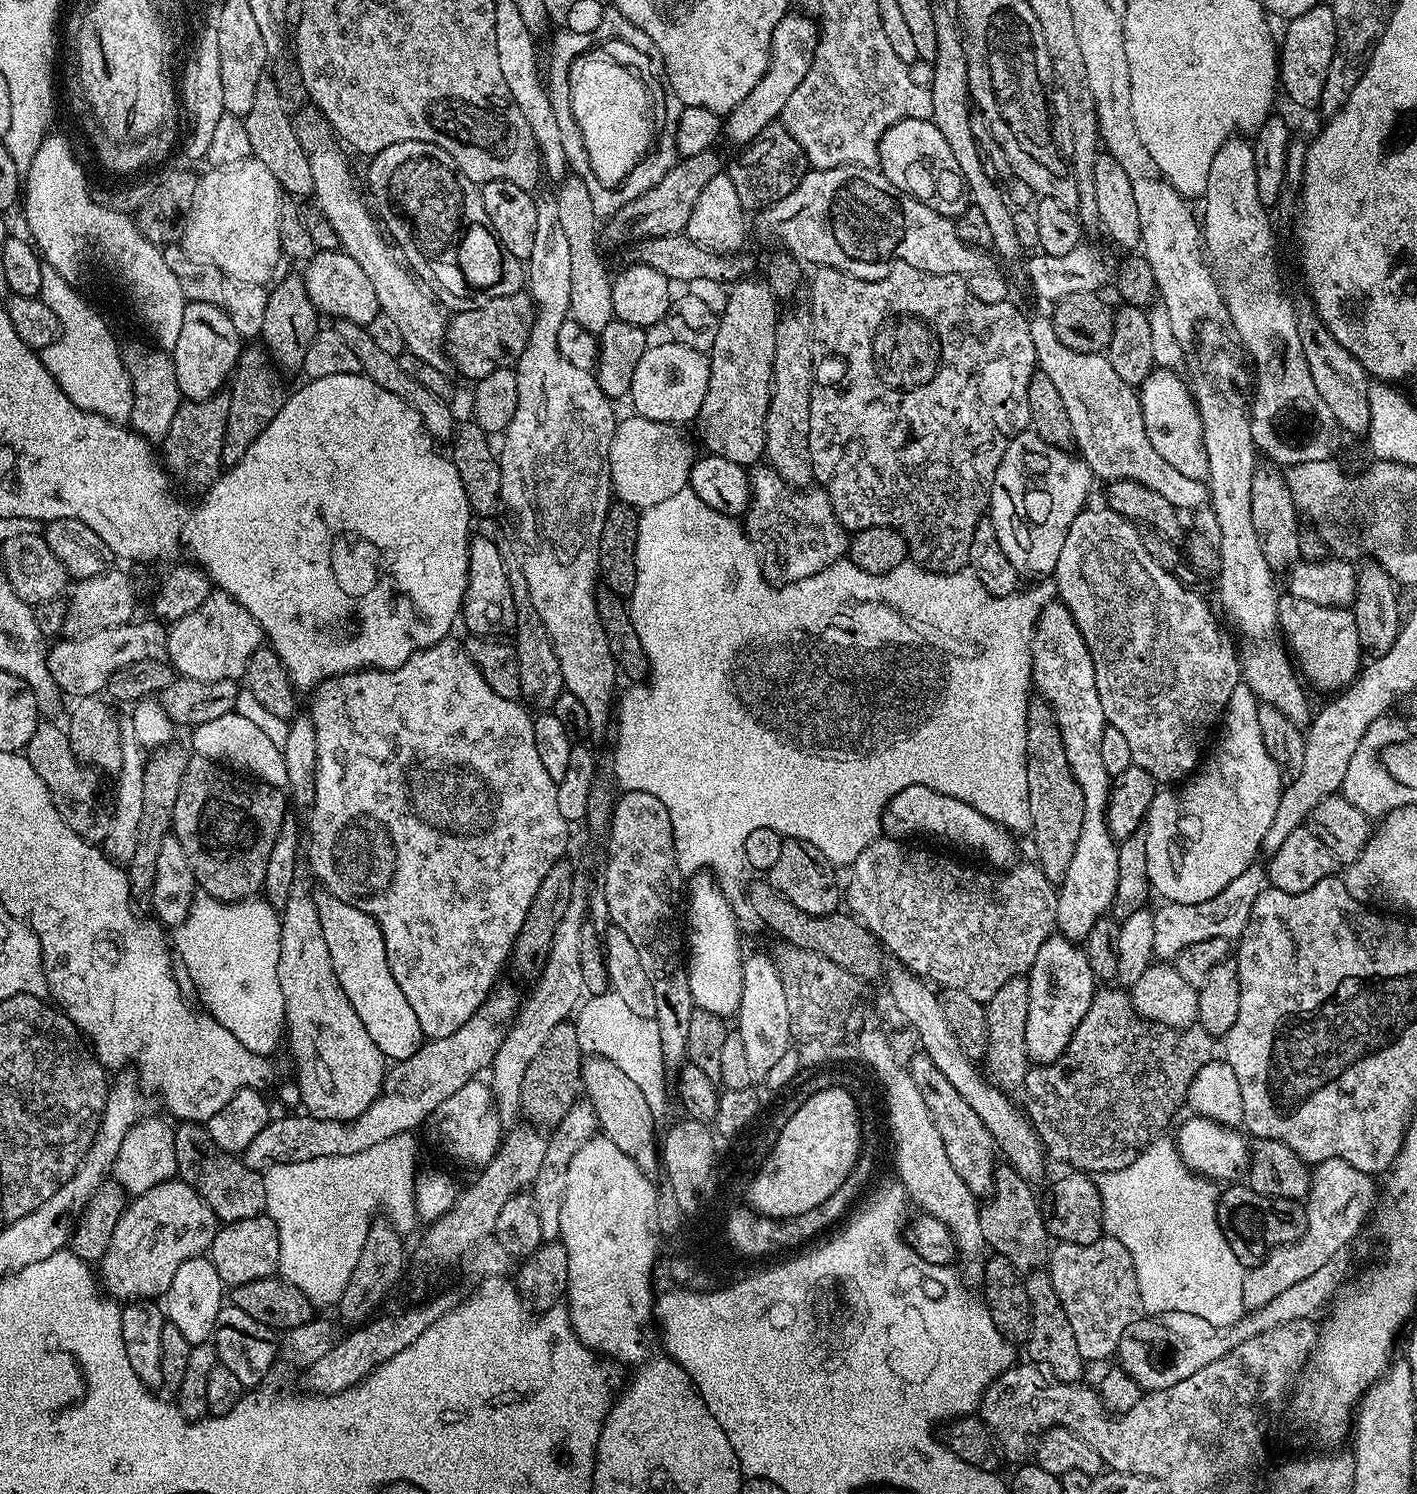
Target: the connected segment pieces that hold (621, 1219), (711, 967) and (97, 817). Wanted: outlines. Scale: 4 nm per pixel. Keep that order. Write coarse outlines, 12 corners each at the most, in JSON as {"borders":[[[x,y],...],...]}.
{"borders":[[[597,1134],[570,1158],[559,1239],[587,1348],[643,1358],[657,1185]],[[715,877],[686,888],[686,967],[695,1007],[742,1002],[733,901]],[[56,724],[26,749],[66,826],[99,845],[113,805]]]}

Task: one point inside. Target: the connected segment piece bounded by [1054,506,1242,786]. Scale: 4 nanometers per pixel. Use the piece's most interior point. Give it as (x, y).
(1164, 672)

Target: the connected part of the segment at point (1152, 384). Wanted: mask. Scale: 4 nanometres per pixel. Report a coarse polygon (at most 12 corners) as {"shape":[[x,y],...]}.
{"shape":[[1164,366],[1139,385],[1154,450],[1204,480],[1208,459],[1191,387]]}

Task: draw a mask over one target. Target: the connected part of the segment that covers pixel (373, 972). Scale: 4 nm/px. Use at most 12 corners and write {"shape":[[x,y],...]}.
{"shape":[[315,897],[330,962],[389,1061],[422,1043],[375,917]]}

